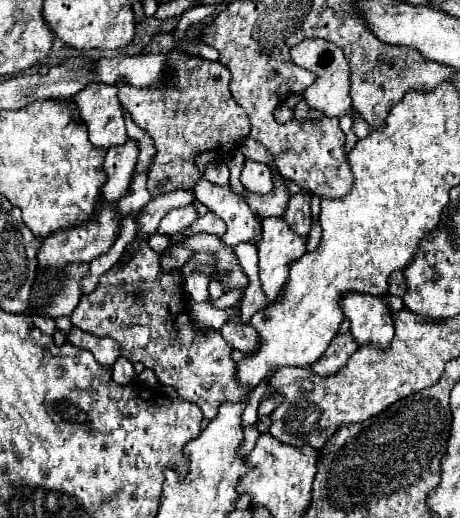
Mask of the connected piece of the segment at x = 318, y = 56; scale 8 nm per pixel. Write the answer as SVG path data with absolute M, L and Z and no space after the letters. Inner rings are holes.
M304 39L302 43L290 47L290 59L304 69L310 69L318 75L316 83L312 83L306 91L304 91L304 101L322 111L326 117L342 117L346 115L346 111L350 111L352 107L352 99L350 99L350 67L348 61L342 53L342 49L338 49L334 43L324 41L324 39Z

